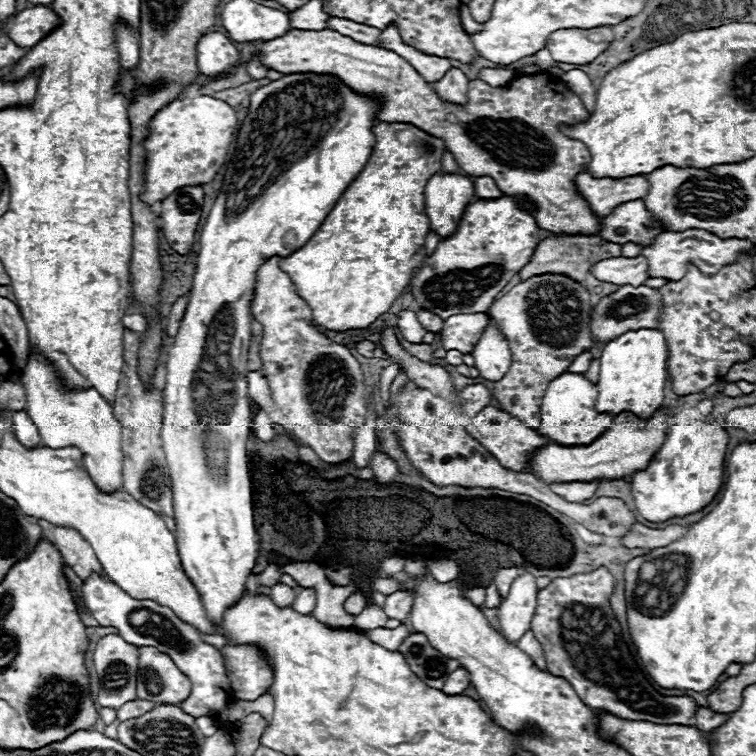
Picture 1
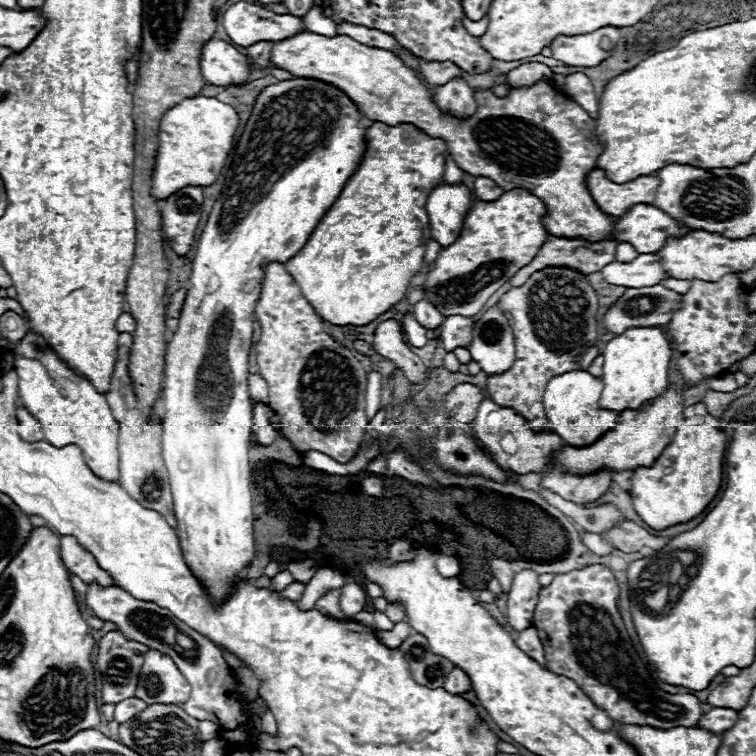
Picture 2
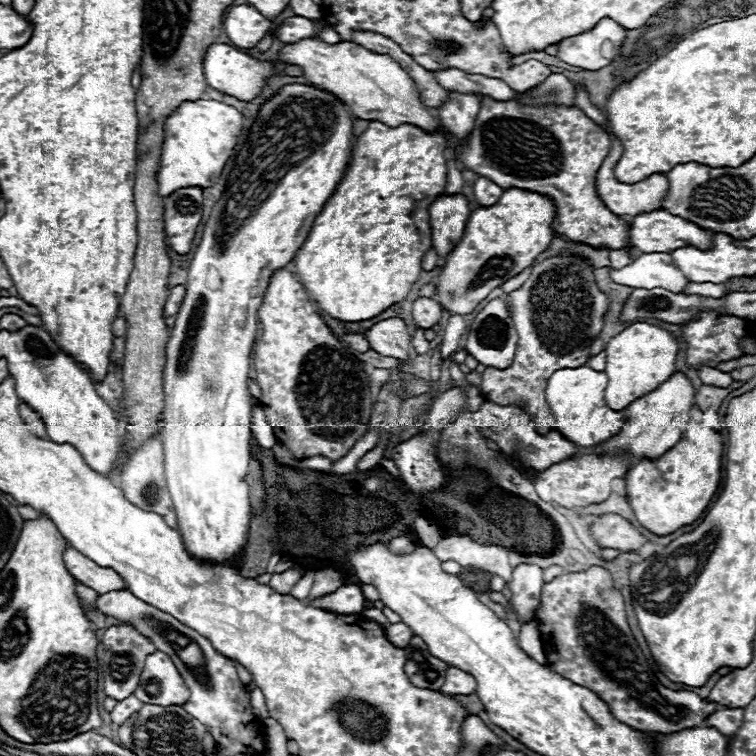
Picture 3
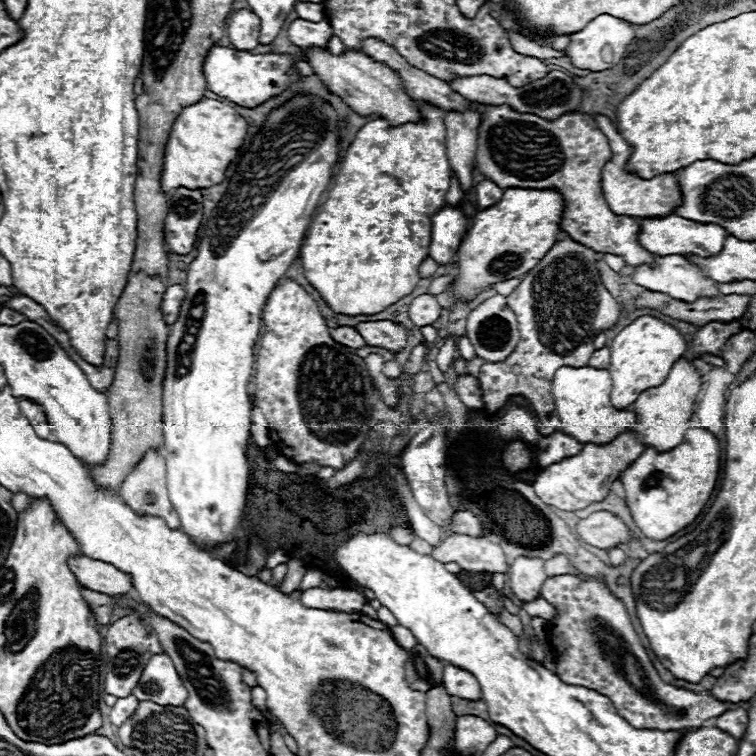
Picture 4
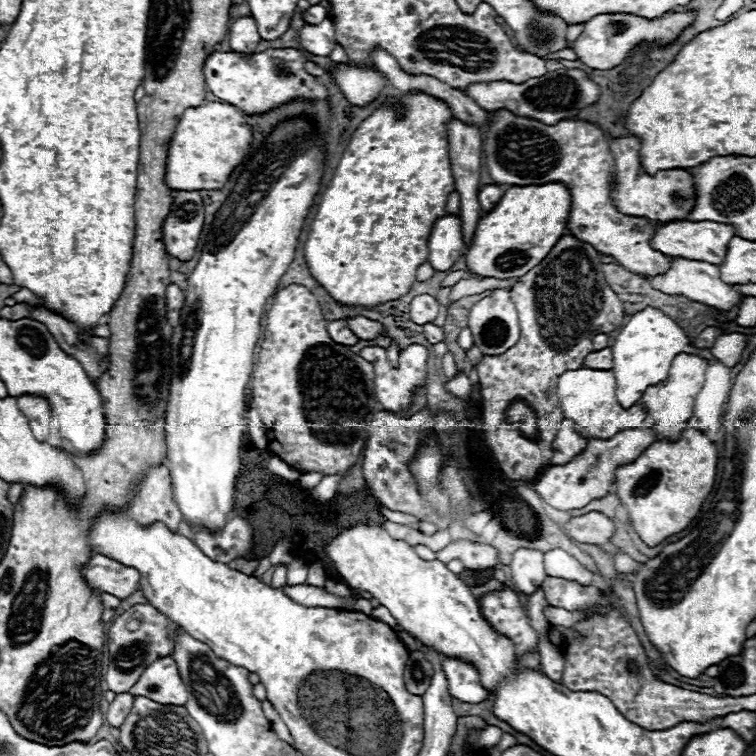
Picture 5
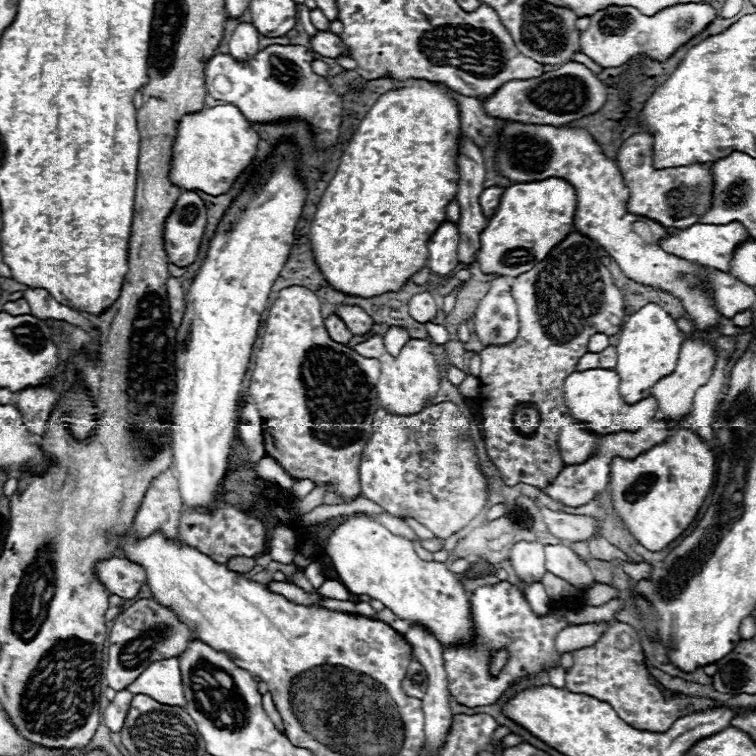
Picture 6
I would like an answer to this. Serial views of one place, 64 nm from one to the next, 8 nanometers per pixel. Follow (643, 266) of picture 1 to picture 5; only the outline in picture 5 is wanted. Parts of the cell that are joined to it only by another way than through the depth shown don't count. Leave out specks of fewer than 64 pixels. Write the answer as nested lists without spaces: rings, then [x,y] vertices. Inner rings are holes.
[[[672,258],[672,266],[666,274],[662,276],[646,276],[646,280],[650,282],[650,286],[654,290],[660,290],[664,294],[672,294],[672,296],[684,296],[692,302],[702,302],[708,306],[716,306],[722,310],[730,310],[734,304],[742,302],[746,296],[732,290],[730,284],[720,280],[720,272],[716,266],[708,264],[708,262],[698,262],[698,260],[686,260],[686,258]]]

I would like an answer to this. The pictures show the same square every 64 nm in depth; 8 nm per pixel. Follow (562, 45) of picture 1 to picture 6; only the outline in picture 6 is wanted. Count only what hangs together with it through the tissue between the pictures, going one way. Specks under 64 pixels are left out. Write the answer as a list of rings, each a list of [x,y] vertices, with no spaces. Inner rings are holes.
[[[688,2],[660,10],[654,16],[644,16],[636,8],[606,8],[590,18],[588,30],[580,36],[582,54],[602,68],[622,66],[638,54],[648,54],[656,60],[666,60],[676,48],[686,44],[694,34],[702,32],[706,24],[716,18],[716,10],[704,2]]]

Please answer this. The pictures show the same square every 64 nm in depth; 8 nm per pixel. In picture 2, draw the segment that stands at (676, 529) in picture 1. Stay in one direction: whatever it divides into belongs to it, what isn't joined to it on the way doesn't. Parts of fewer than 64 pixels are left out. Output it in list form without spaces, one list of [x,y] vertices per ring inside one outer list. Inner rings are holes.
[[[630,520],[622,522],[620,528],[612,528],[610,532],[602,534],[602,538],[610,540],[622,552],[638,552],[642,546],[648,546],[652,550],[660,550],[662,546],[666,546],[666,542],[670,542],[668,538],[652,536],[648,530],[640,528],[638,524],[634,524]]]

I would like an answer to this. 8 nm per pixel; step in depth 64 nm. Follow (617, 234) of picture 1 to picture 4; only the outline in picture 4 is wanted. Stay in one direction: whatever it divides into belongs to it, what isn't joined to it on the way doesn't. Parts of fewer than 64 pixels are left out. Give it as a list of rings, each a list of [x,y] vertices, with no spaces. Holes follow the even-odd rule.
[[[666,214],[666,216],[656,216],[656,218],[642,218],[638,242],[652,254],[660,254],[660,256],[696,254],[696,256],[708,258],[708,256],[716,256],[722,250],[722,242],[726,236],[728,232],[716,224],[700,224],[700,222],[680,218],[676,214]]]

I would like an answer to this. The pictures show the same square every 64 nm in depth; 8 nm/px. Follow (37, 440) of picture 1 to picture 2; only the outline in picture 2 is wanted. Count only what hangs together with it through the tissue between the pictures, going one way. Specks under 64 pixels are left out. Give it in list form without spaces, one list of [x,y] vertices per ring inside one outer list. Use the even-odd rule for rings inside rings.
[[[20,406],[16,410],[16,420],[18,420],[18,426],[20,426],[20,436],[26,442],[40,442],[40,440],[44,440],[40,424],[28,414],[28,410],[24,406]]]

